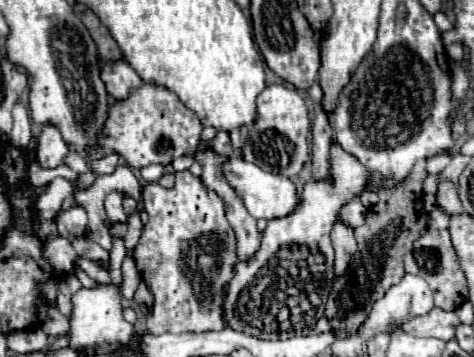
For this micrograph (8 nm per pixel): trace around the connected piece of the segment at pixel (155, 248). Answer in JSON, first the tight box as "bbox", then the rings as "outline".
{"bbox":[132,170,236,334],"outline":[[[190,170],[176,172],[176,182],[172,188],[162,188],[158,182],[150,182],[144,188],[144,208],[148,214],[148,222],[144,224],[142,236],[132,250],[132,258],[136,268],[154,294],[152,316],[148,316],[148,332],[150,334],[184,334],[184,332],[208,332],[208,330],[224,330],[224,296],[228,290],[228,282],[234,276],[236,258],[236,234],[230,228],[224,212],[222,198],[208,190],[200,176],[194,176]]]}

